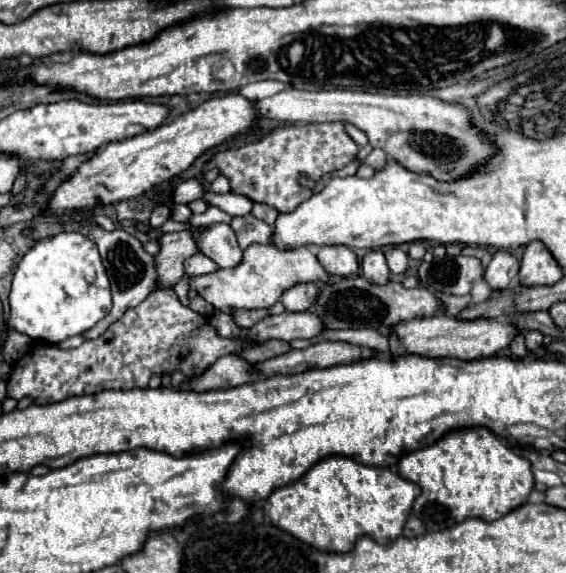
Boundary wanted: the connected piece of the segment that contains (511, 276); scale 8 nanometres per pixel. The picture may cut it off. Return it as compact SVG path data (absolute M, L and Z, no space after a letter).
M496 251L490 265L486 267L486 273L484 273L484 279L488 281L488 285L496 291L502 291L506 289L518 275L518 259L508 253L508 251Z

